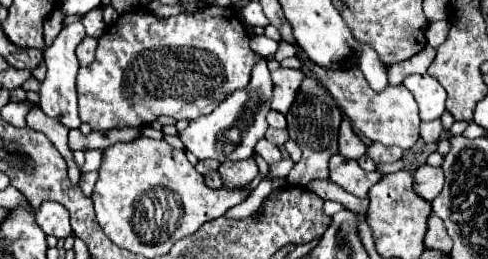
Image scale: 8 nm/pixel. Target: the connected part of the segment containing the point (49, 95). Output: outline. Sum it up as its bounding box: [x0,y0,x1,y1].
[39,21,85,129]

